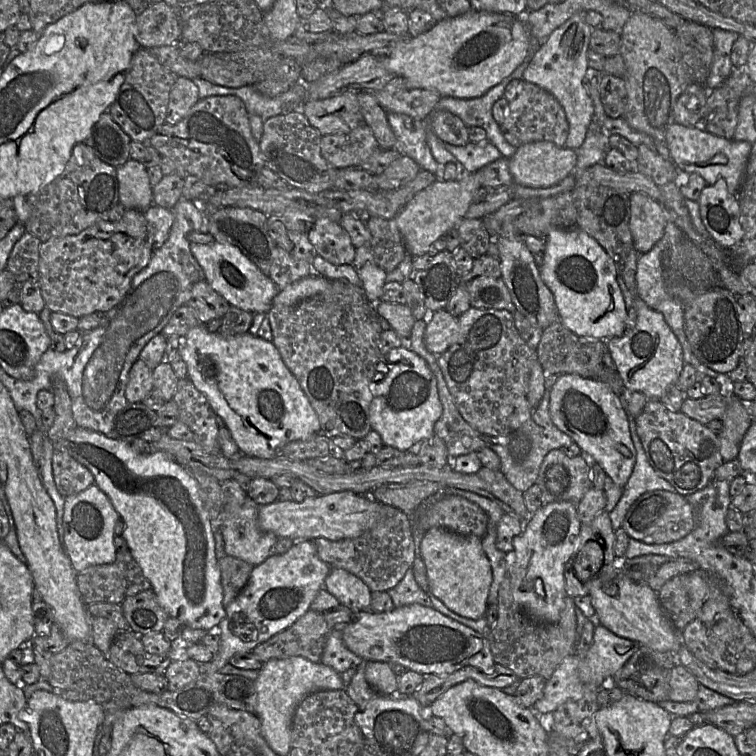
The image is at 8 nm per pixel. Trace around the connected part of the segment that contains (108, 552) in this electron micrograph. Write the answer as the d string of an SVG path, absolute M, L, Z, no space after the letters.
M95 484L79 494L65 498L62 544L77 572L90 566L115 562L117 548L114 544L114 529L119 519L120 515L108 496Z

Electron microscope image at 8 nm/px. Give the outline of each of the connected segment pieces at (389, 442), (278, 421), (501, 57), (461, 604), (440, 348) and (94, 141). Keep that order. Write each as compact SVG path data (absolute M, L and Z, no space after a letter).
M403 346L392 348L385 355L385 364L383 364L381 367L386 367L388 372L386 373L386 375L382 375L381 378L380 377L376 378L376 374L375 374L374 383L372 385L372 400L369 407L370 425L373 430L378 432L385 446L391 446L403 452L407 452L407 451L410 451L411 447L418 446L421 441L428 439L432 435L434 435L434 425L442 415L442 404L438 395L436 378L431 372L430 368L428 367L426 361L422 357L417 355L409 348L405 348Z
M198 324L183 338L180 354L187 366L187 377L206 397L214 413L222 419L244 456L272 459L287 443L305 440L320 433L316 412L272 341L266 341L248 332L222 336L209 332L203 324Z
M471 10L457 17L438 21L429 31L399 42L385 57L384 66L397 77L403 78L408 87L426 89L442 97L473 99L497 86L532 53L532 36L521 17L512 14Z
M432 527L424 534L420 553L426 568L432 594L452 612L472 620L485 617L492 584L492 571L481 539L460 535L441 527Z
M441 309L429 318L425 316L423 320L426 322L424 343L429 352L441 354L456 342L459 332L458 317Z
M103 112L91 129L84 143L103 162L117 168L129 158L131 138L113 120L108 112Z

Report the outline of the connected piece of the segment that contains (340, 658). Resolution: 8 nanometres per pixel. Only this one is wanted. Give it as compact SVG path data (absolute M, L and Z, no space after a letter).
M342 628L330 630L321 656L321 663L342 673L355 669L362 661L361 657L349 650L342 639Z

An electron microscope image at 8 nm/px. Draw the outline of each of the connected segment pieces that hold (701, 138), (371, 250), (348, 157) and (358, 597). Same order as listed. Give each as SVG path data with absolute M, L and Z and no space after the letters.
M673 123L666 131L664 142L670 159L681 173L697 173L708 185L724 180L728 190L737 196L742 185L752 143L713 135L702 126L683 126Z
M371 216L366 222L366 226L371 233L371 241L356 248L352 266L357 271L367 262L372 262L382 268L386 273L393 271L408 254L395 219Z
M363 120L349 133L322 136L320 143L323 157L337 169L360 167L377 149L382 149Z
M331 568L324 588L353 612L370 610L372 591L359 577L342 568Z

